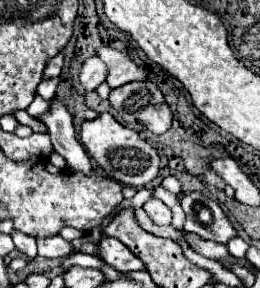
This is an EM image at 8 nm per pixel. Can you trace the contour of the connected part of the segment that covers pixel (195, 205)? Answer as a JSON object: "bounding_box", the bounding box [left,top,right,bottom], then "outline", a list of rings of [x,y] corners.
{"bounding_box":[180,191,236,245],"outline":[[[192,191],[180,195],[180,203],[186,213],[184,231],[222,245],[226,245],[232,237],[236,237],[236,229],[232,227],[232,223],[228,221],[228,217],[214,199],[204,197],[198,191]]]}

